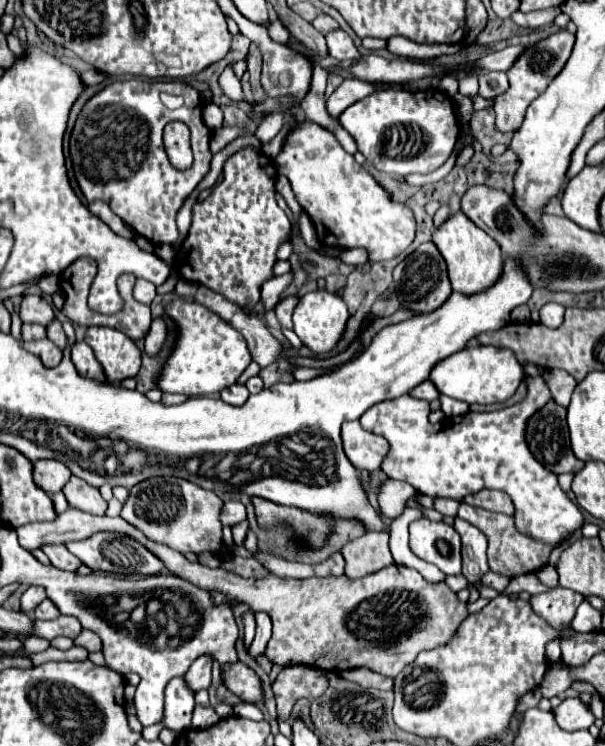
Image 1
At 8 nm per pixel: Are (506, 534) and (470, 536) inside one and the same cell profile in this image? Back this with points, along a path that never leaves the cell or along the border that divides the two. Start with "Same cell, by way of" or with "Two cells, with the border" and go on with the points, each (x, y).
Two cells, with the border (457, 517), (466, 520), (468, 523), (473, 524), (473, 526), (476, 526), (487, 537), (487, 556), (490, 571)

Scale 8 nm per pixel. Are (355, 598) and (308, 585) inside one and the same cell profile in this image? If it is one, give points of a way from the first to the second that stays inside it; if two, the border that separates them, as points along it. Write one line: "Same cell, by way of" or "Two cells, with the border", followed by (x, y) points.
Same cell, by way of (331, 587)

